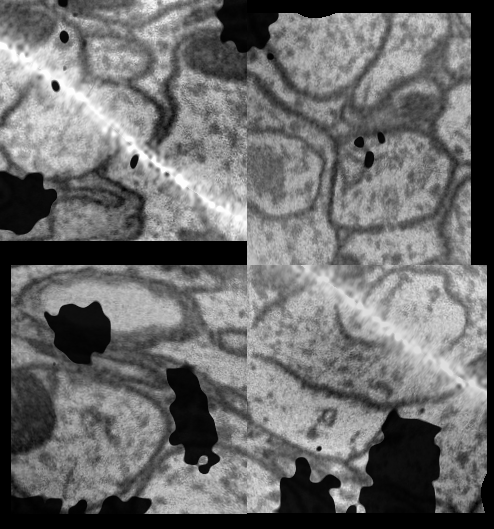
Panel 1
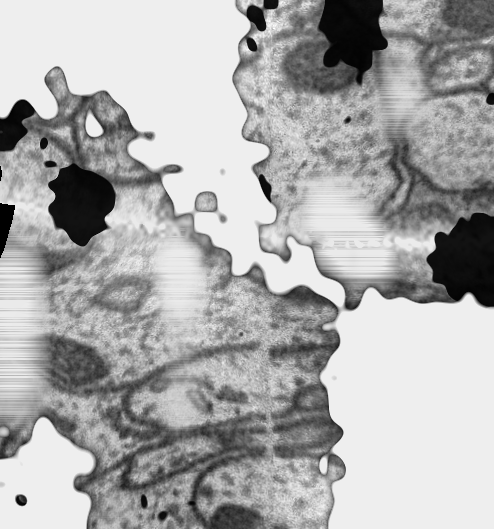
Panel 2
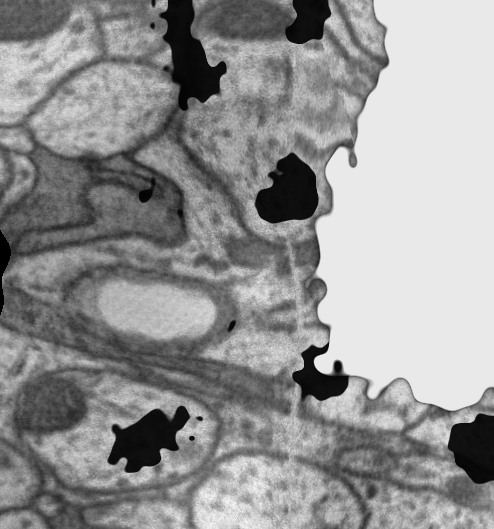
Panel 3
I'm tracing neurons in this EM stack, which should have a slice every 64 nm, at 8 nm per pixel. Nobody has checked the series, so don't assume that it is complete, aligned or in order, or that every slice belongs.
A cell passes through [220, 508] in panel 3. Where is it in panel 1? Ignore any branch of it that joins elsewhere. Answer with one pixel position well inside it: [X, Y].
[213, 491]

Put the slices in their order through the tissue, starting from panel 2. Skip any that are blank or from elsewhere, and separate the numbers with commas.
2, 1, 3

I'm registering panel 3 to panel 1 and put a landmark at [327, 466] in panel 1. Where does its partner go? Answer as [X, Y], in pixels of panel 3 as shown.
[381, 442]

